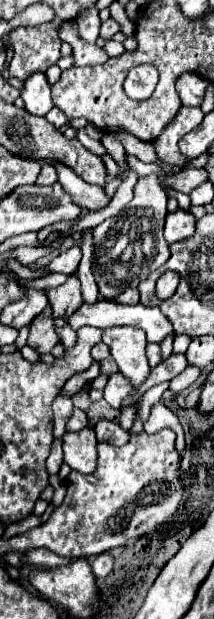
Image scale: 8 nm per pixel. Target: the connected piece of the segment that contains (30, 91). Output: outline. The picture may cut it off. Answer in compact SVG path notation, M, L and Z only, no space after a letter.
M32 72L24 80L24 88L20 90L20 96L26 104L26 110L36 116L44 116L54 106L50 98L50 84L44 72Z

